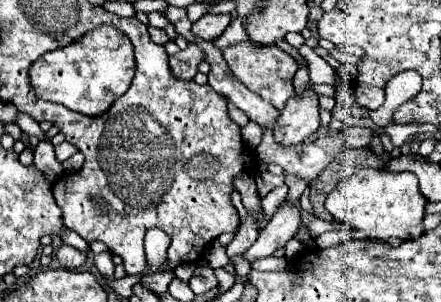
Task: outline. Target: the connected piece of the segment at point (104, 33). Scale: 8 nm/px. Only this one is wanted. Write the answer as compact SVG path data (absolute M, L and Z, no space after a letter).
M100 28L92 34L72 42L66 48L42 54L30 66L30 84L36 92L36 98L74 108L74 112L98 116L106 112L116 98L120 98L132 84L136 72L134 46L132 42L116 28Z

